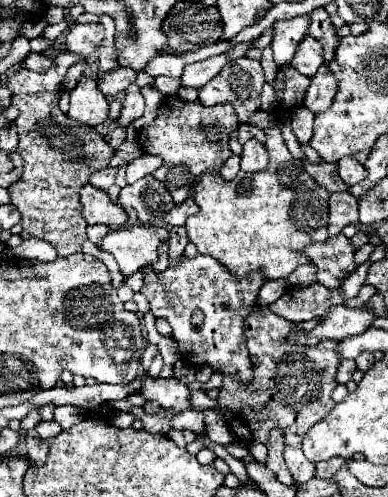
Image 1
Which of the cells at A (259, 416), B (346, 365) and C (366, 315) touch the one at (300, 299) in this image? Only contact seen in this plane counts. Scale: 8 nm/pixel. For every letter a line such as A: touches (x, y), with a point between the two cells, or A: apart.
A: touches (279, 316)
B: apart
C: touches (329, 309)

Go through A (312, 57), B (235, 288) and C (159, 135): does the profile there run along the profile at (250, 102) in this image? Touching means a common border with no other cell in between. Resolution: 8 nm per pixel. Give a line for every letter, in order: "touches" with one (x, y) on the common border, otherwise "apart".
A: apart
B: apart
C: touches (220, 104)

